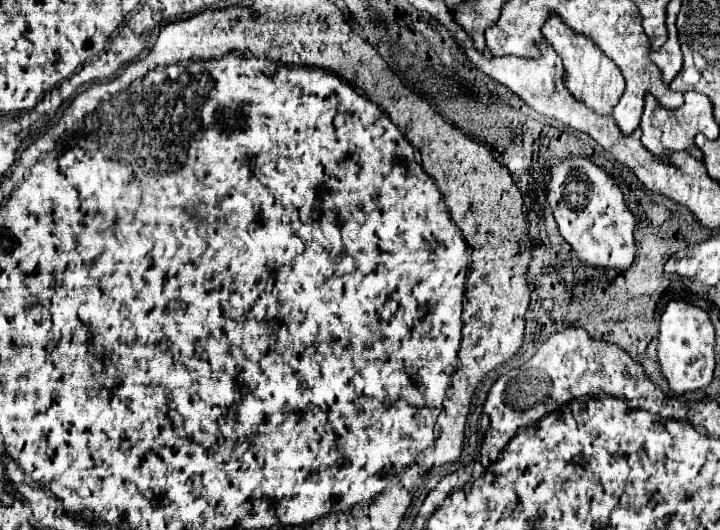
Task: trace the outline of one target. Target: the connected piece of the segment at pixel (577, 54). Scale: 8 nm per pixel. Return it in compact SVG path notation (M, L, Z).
M550 17L546 21L546 25L542 27L542 33L544 33L548 45L552 45L552 49L558 53L558 57L564 63L562 83L574 95L574 99L584 103L598 115L610 115L614 105L618 103L618 99L624 93L624 77L622 77L620 69L614 65L614 61L610 61L604 53L600 53L598 47L588 37L582 37L582 35L574 33L570 27L566 27L560 21L560 17Z

